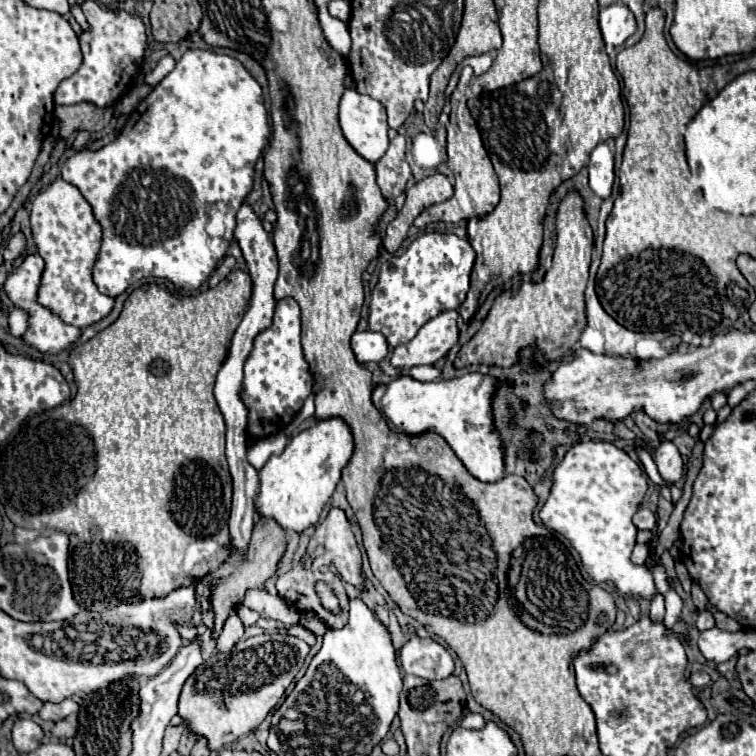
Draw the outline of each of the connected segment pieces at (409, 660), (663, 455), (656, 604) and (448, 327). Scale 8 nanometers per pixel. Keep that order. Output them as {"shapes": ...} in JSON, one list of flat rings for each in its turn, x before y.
{"shapes":[[[410,637,400,651,400,663,404,673,430,681,446,679,454,671,452,655,428,637]],[[662,441,654,453,654,463,658,465,658,473,660,477,668,483,674,485,680,477,682,477,682,457,676,449,674,443,670,441]],[[656,595,656,599,650,605,650,621,660,623,664,619,664,597]],[[444,311,430,319,424,327,420,327,412,341,392,351,392,365,396,369,410,369,416,365,432,365,442,359,458,341,456,319,456,311]]]}

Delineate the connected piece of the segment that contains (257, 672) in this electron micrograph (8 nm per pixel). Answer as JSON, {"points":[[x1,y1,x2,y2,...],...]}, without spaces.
{"points":[[286,633,280,635,258,635,244,641,238,641,230,653,216,653,208,661,204,661,184,683,184,689,180,693,178,713,182,721,188,723,188,731,198,737,208,739,210,751,220,751,224,747,230,747,240,735,246,735,254,731,264,717,276,707,276,703,284,697,286,687,292,683,296,673,300,671,310,647]]}

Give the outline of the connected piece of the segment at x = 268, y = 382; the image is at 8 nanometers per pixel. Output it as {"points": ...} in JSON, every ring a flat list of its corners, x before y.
{"points":[[282,299,276,303,276,315,274,315,274,323,270,329,262,331,256,337,252,355,248,357,246,365,244,365,244,401,250,407,250,419,248,419,248,431,252,437,266,437,270,433,280,433,296,415,298,409,302,409,306,397,312,393,312,385,314,379,308,371,308,363,304,359,302,353,302,345,300,345,300,307,294,299]]}

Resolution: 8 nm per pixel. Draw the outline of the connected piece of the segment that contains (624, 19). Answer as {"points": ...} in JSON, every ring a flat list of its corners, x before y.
{"points":[[616,3,600,9,598,27,606,47,612,49,612,47,620,47,636,31,636,19,626,5]]}

